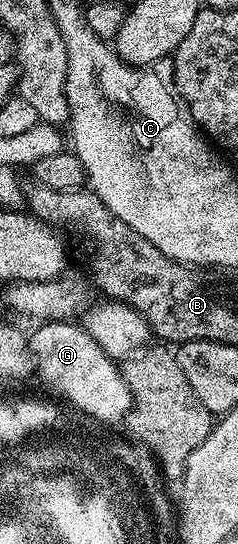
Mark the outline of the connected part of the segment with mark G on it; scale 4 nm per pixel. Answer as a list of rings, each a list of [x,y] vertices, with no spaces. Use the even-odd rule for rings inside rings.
[[[42,321],[41,326],[34,334],[28,335],[29,353],[35,356],[35,374],[39,379],[42,378],[51,389],[54,390],[58,399],[64,400],[72,409],[80,412],[86,419],[94,422],[117,422],[124,423],[129,414],[129,409],[133,406],[133,397],[125,383],[125,377],[122,376],[118,363],[103,352],[95,340],[80,325],[72,326],[72,321],[46,322]]]

